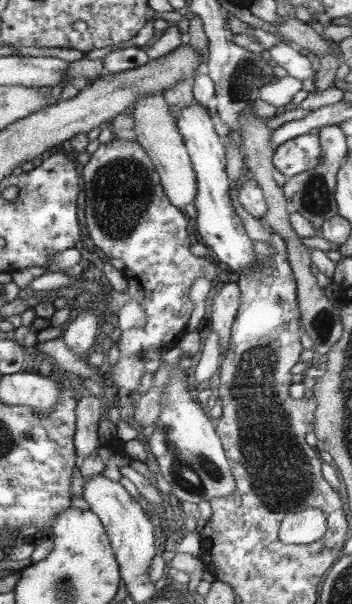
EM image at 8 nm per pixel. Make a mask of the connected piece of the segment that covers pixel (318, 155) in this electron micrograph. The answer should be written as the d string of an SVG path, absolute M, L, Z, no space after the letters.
M301 135L275 149L272 156L274 168L286 177L294 177L313 170L323 163L323 149L317 135Z

